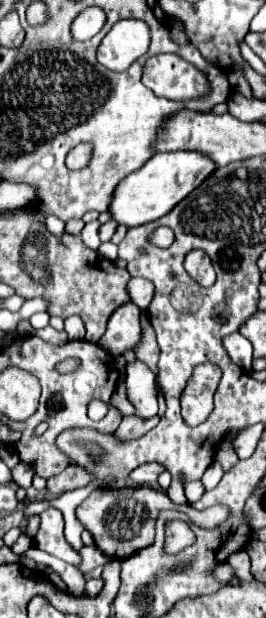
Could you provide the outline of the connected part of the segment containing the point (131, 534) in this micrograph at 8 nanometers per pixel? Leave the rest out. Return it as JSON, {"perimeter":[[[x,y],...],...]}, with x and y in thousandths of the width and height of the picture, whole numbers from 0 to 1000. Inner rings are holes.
{"perimeter":[[[477,786],[477,790],[402,790],[402,793],[357,793],[342,796],[297,819],[289,819],[289,838],[312,848],[320,858],[335,858],[350,864],[357,883],[402,883],[417,877],[447,877],[447,883],[462,883],[455,874],[523,874],[523,877],[492,877],[492,890],[387,890],[372,887],[395,900],[410,900],[417,906],[470,906],[485,900],[500,900],[508,893],[553,887],[575,880],[583,871],[583,838],[598,832],[598,825],[628,825],[628,822],[658,822],[680,825],[688,819],[665,819],[658,812],[635,809],[635,803],[598,793],[598,790],[568,790],[568,786]],[[515,835],[523,835],[523,871],[515,871]]]}

